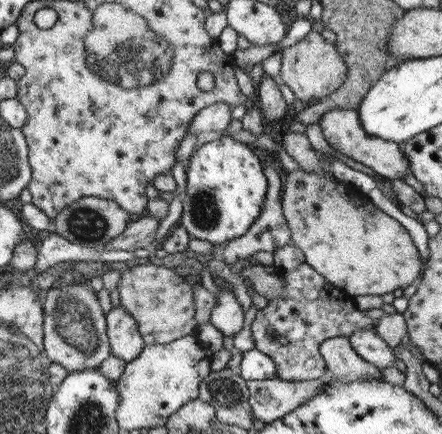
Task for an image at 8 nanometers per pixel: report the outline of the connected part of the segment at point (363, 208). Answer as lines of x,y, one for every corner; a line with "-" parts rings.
302,169
288,172
285,179
281,202
282,214
292,233
291,244
300,248
305,256
305,262
334,287
352,297
359,294
382,296
394,293
398,289
406,289
420,276
426,262
420,259
420,253
414,247
408,230
393,216
384,213
364,194
345,182
333,181

